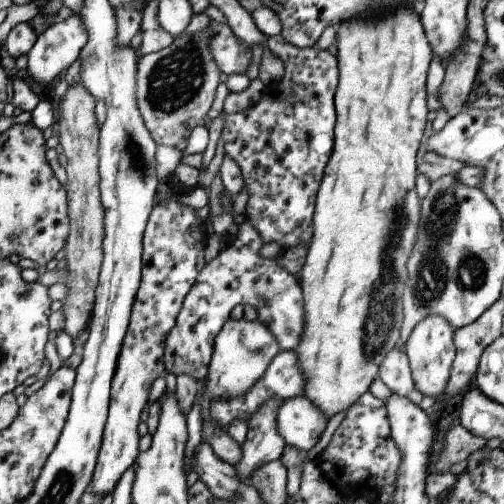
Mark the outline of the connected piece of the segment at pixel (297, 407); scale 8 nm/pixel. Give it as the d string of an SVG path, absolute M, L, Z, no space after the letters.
M308 398L285 399L276 412L276 431L286 445L300 451L313 448L325 430L327 418Z

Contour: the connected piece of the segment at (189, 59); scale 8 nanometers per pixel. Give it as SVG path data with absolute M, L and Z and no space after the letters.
M208 26L194 34L179 35L165 49L139 54L136 65L136 106L143 125L156 146L173 147L185 140L188 120L203 120L215 88L223 76L209 54L207 43L214 30Z

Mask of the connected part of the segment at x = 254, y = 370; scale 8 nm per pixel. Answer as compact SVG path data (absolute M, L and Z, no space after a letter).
M228 319L215 336L212 354L206 370L204 388L210 398L230 399L248 391L261 378L269 361L279 352L279 346L265 324L258 319Z

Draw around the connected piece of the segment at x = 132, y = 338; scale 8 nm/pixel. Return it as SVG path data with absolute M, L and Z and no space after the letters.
M172 190L172 194L165 196L165 200L157 200L155 196L153 208L147 218L142 236L139 287L110 382L108 413L89 484L91 492L101 495L102 498L108 493L111 494L118 478L132 466L139 452L139 414L147 403L149 386L155 378L164 374L162 353L165 338L175 325L183 298L195 283L199 270L206 264L204 249L208 240L199 228L203 221L199 220L195 211L174 200Z

